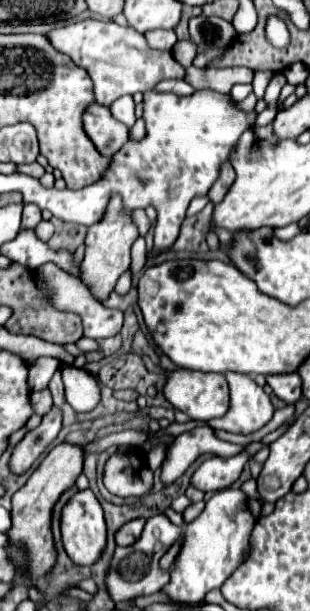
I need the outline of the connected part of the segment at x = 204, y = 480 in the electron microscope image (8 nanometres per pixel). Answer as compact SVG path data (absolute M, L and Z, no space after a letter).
M236 454L232 458L208 458L204 460L196 472L192 474L190 484L202 492L218 492L228 488L232 482L238 480L244 464L250 460L248 454Z

